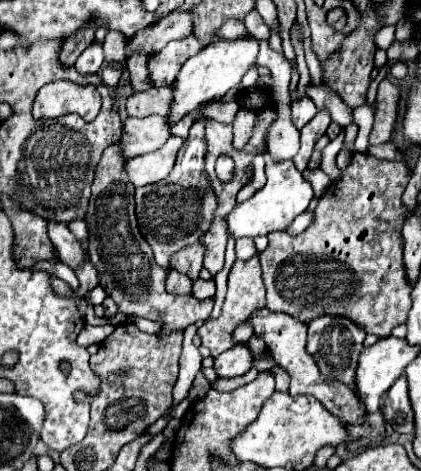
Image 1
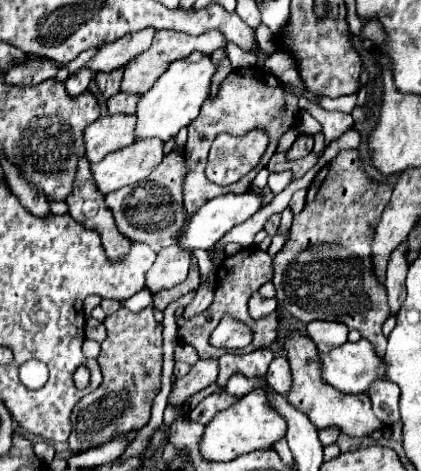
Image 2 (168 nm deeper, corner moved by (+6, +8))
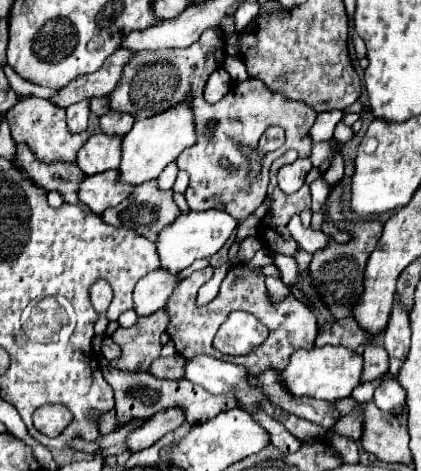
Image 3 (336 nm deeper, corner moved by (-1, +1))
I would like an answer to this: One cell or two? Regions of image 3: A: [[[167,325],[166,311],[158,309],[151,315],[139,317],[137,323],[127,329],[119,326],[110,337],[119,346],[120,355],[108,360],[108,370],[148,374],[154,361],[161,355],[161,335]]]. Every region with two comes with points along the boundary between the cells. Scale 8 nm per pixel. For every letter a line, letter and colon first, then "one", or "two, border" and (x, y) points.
A: one

